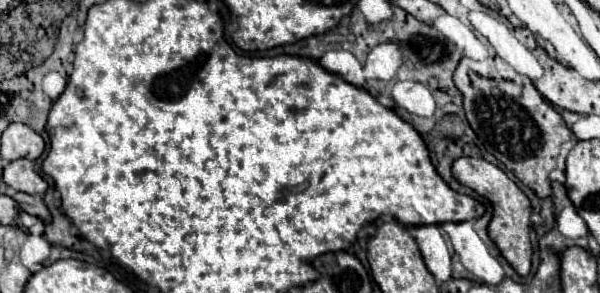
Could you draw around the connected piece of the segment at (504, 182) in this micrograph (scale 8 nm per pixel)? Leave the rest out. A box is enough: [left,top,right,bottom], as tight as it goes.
[452,157,532,277]

